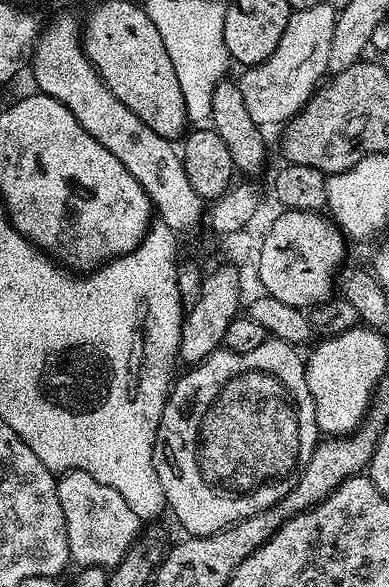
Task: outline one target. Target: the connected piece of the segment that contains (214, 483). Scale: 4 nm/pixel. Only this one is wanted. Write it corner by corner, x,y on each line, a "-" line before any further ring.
266,339
255,347
255,351
246,353
231,353
228,351
218,351
212,353
205,361
200,361
197,365
186,368
185,374
178,376
174,380
170,390
169,398
165,400
163,415
159,419
159,427
155,435
155,447
153,448
153,462
155,471
159,475
159,483
163,483
165,492
165,504
168,512
177,516
177,521
191,537
206,537
212,533
217,533
220,529
225,529
233,525
236,521
247,519
259,511
269,509
276,501
281,501
295,487
297,478
305,473
307,463
311,455
317,450
319,440
319,430
315,419
315,403
311,399
311,391
307,387
307,375
305,374
305,361
296,348
287,341
276,339

